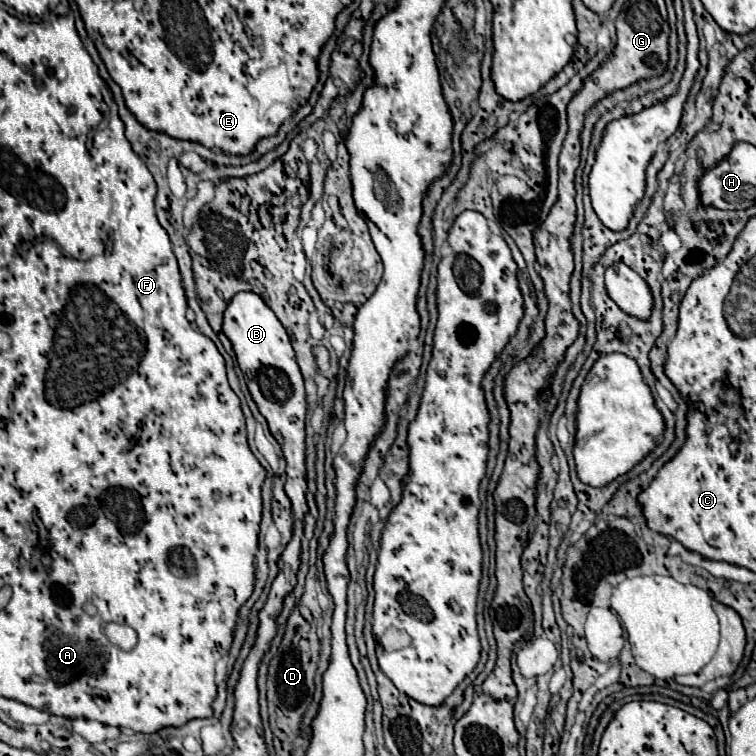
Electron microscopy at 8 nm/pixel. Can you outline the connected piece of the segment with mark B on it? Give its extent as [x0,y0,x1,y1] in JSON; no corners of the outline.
[223,291,307,567]

